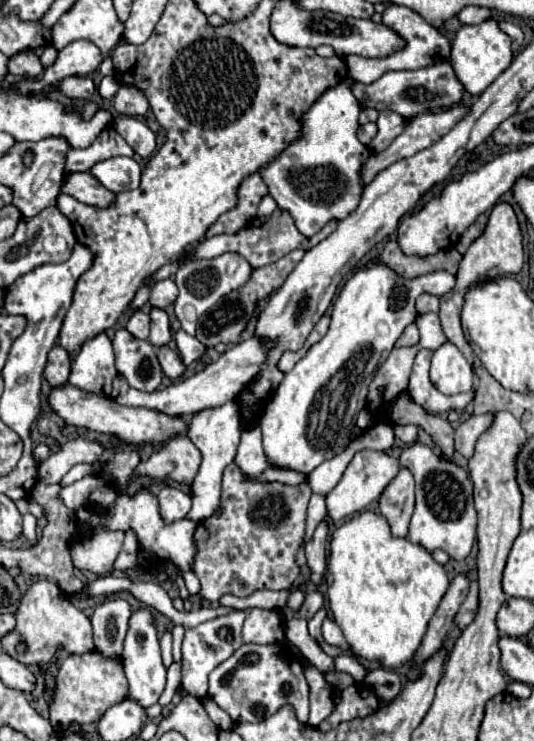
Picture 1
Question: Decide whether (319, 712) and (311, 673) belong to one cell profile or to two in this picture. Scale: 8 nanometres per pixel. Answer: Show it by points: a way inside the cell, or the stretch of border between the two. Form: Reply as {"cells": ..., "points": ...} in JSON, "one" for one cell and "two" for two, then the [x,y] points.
{"cells":"one","points":[[316,692]]}

